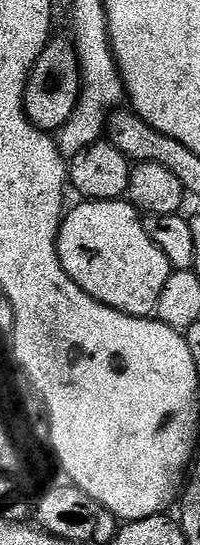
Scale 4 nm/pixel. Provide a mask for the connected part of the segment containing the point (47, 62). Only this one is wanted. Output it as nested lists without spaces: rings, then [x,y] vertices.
[[[56,36],[48,41],[30,72],[24,93],[26,116],[39,130],[45,132],[59,132],[66,120],[70,120],[80,95],[80,61],[75,45],[65,38]]]

